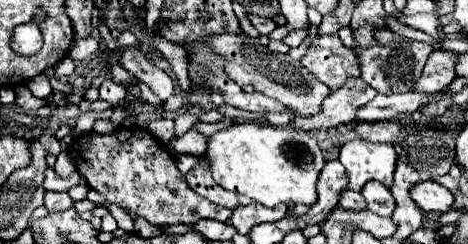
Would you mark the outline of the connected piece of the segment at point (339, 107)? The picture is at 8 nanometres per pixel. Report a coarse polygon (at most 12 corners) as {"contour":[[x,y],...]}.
{"contour":[[349,78],[325,100],[323,112],[355,120],[355,112],[377,90],[363,78]]}

